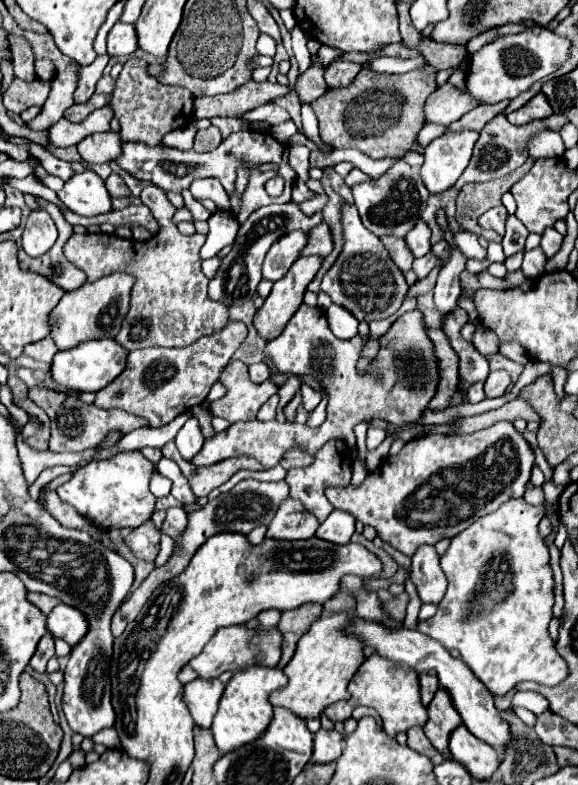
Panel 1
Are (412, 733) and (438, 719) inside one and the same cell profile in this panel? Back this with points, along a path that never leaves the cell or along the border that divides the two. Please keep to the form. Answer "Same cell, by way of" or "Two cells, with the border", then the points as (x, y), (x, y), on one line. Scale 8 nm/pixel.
Two cells, with the border (423, 727), (425, 736), (431, 741), (433, 748), (438, 753), (441, 753), (446, 761)

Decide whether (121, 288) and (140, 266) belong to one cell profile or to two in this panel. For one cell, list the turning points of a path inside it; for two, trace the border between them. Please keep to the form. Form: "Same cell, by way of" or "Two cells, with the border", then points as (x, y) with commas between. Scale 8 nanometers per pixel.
Two cells, with the border (95, 281), (115, 272), (135, 275), (136, 282), (131, 292), (130, 310), (127, 315)

